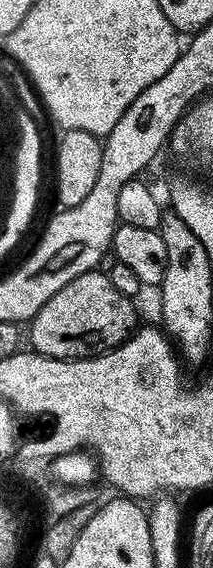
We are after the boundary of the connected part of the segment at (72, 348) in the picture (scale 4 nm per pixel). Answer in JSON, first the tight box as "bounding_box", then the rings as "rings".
{"bounding_box":[29,269,136,358],"rings":[[[93,269],[75,277],[39,309],[29,323],[30,349],[46,358],[95,358],[116,350],[136,329],[135,305],[114,288],[108,273]]]}

